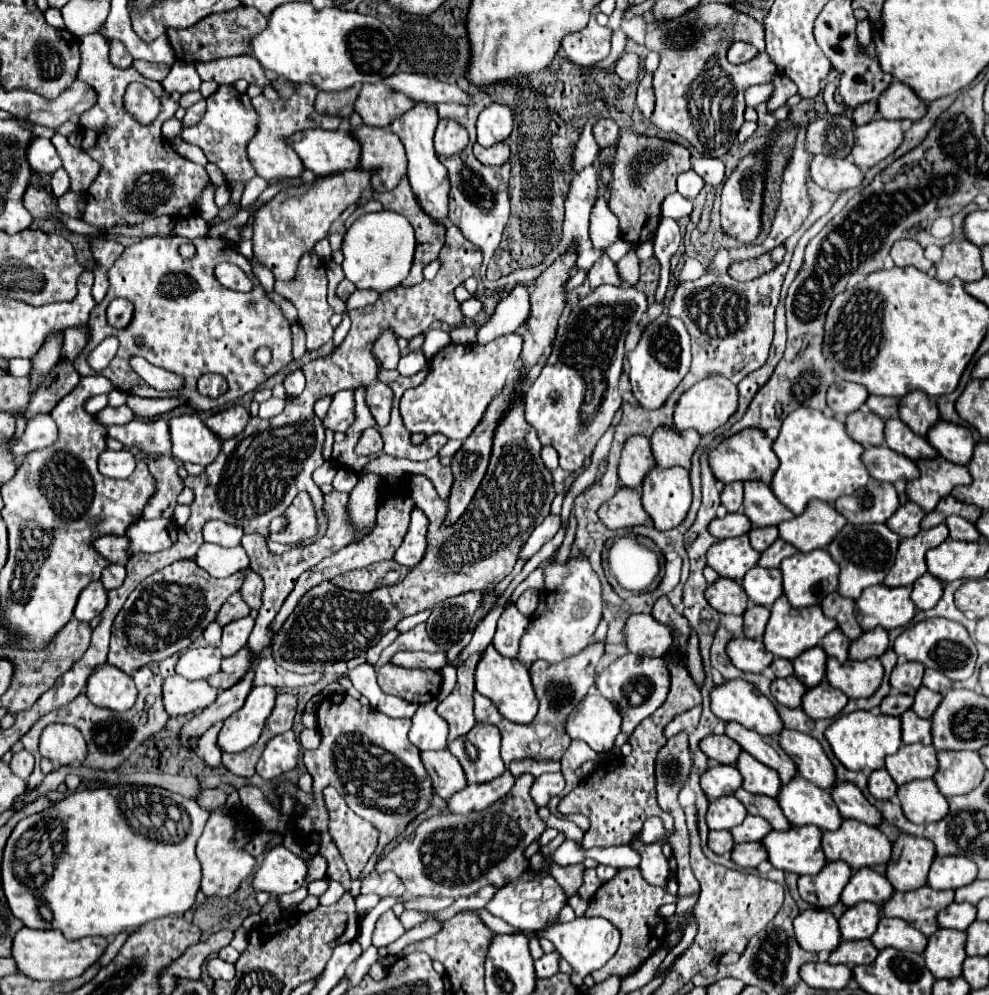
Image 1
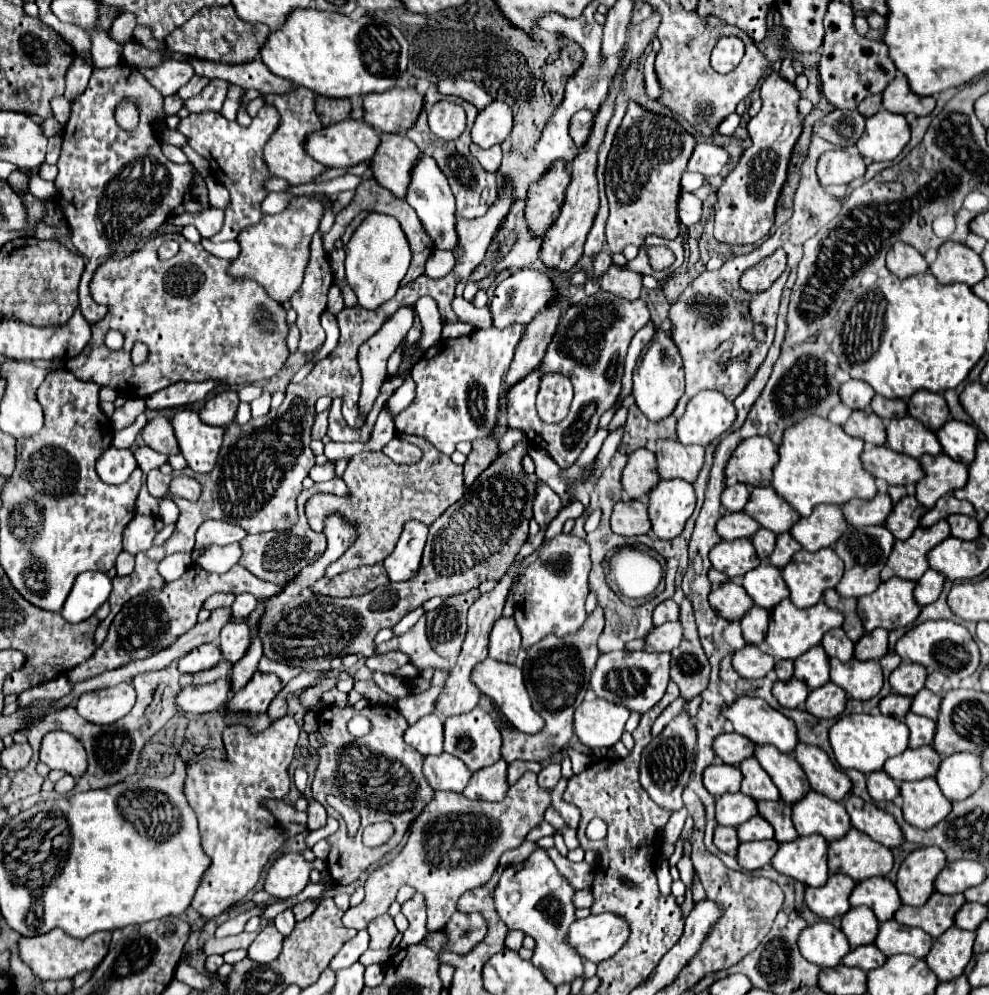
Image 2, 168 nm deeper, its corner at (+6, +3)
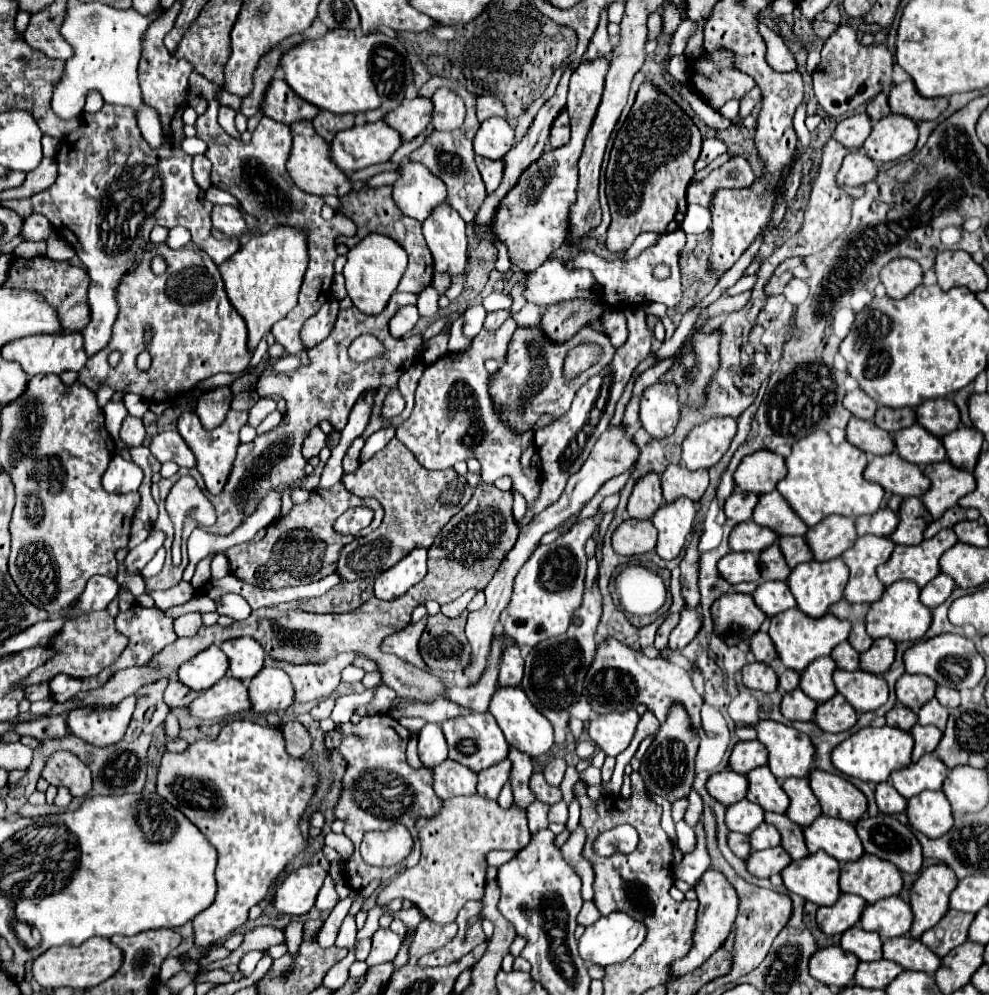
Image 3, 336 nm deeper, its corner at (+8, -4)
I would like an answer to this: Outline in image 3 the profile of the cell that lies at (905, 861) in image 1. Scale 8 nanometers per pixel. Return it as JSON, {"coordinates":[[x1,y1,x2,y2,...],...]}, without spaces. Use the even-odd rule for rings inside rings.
{"coordinates":[[943,863,921,869,909,889,909,905,913,911,911,937,919,939,923,931,935,927,949,909,949,893,955,889,957,877]]}

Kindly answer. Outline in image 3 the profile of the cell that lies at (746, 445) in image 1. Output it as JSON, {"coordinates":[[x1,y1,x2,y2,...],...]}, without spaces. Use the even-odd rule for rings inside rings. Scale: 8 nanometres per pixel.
{"coordinates":[[759,449,753,455,747,455,741,459,733,479,735,485,743,491,763,495,775,489,779,479,783,479,787,473,785,459,769,449]]}

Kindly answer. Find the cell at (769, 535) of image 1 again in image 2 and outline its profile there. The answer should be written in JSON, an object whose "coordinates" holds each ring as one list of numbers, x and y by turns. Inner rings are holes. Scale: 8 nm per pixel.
{"coordinates":[[761,528,761,530,751,538,751,542,753,542,753,546,755,546,757,556,761,558,761,562,767,562,767,558,769,558,771,552,775,550,775,540,777,540,777,536,775,536,771,530,765,530,765,528]]}

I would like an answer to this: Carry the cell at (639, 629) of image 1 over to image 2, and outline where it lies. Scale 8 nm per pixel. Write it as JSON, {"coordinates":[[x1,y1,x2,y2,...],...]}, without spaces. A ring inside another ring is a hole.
{"coordinates":[[667,622,659,628,653,628,647,636,647,650,655,650,655,652,671,652,673,648,679,646,679,642,683,640,683,626,681,622]]}

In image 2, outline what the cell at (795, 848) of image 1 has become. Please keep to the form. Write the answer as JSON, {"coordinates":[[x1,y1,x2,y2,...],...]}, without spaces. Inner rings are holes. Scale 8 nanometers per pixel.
{"coordinates":[[801,836,791,844,779,844,779,852,771,864,777,872,805,886,819,888,829,878,827,846,829,842,821,836]]}

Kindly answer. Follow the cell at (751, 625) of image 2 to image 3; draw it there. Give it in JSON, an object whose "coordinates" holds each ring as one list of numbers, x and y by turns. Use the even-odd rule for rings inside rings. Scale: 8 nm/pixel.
{"coordinates":[[757,631,757,635,753,635,751,653,755,655,757,661,763,661,763,663,771,663,777,657,773,641,769,639,769,635,765,631]]}

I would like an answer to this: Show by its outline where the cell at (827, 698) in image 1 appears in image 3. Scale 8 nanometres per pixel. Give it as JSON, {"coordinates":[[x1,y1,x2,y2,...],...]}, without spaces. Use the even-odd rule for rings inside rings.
{"coordinates":[[835,693,829,701,819,703,813,721,829,733,847,731,857,723,857,711,845,701,843,695]]}

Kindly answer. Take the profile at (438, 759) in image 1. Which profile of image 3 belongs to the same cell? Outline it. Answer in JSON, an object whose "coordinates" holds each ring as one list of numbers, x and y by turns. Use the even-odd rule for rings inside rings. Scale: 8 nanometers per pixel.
{"coordinates":[[443,761,433,767,433,789,439,799,451,799,457,795,475,795,477,773,463,767,457,761]]}

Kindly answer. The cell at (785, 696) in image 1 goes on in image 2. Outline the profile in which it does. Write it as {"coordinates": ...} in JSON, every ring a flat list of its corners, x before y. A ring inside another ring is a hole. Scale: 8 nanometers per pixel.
{"coordinates":[[791,678,787,682,775,682,773,694,783,708,803,708,809,696,809,688,797,678]]}

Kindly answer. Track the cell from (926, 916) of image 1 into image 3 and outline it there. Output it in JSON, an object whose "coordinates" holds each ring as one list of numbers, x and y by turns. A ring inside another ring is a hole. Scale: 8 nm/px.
{"coordinates":[[949,909,943,915,941,923,937,923,937,927,933,927,933,929,925,931,925,935,921,935,921,941,929,949,933,949,939,957,945,957,953,947,967,941,967,929,969,929,971,921,973,921,973,915]]}

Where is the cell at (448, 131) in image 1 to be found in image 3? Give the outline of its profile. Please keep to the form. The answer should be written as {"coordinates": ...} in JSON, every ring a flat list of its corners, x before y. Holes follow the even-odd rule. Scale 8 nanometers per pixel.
{"coordinates":[[437,89,431,97,433,101,433,129,435,131,455,131,465,119,465,105,461,97,449,89]]}

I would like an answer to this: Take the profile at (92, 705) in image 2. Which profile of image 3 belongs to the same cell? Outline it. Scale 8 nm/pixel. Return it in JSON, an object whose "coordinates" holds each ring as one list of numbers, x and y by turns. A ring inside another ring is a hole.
{"coordinates":[[135,695,117,707,77,707,67,715,67,727,83,741,105,747,121,741,135,709]]}

